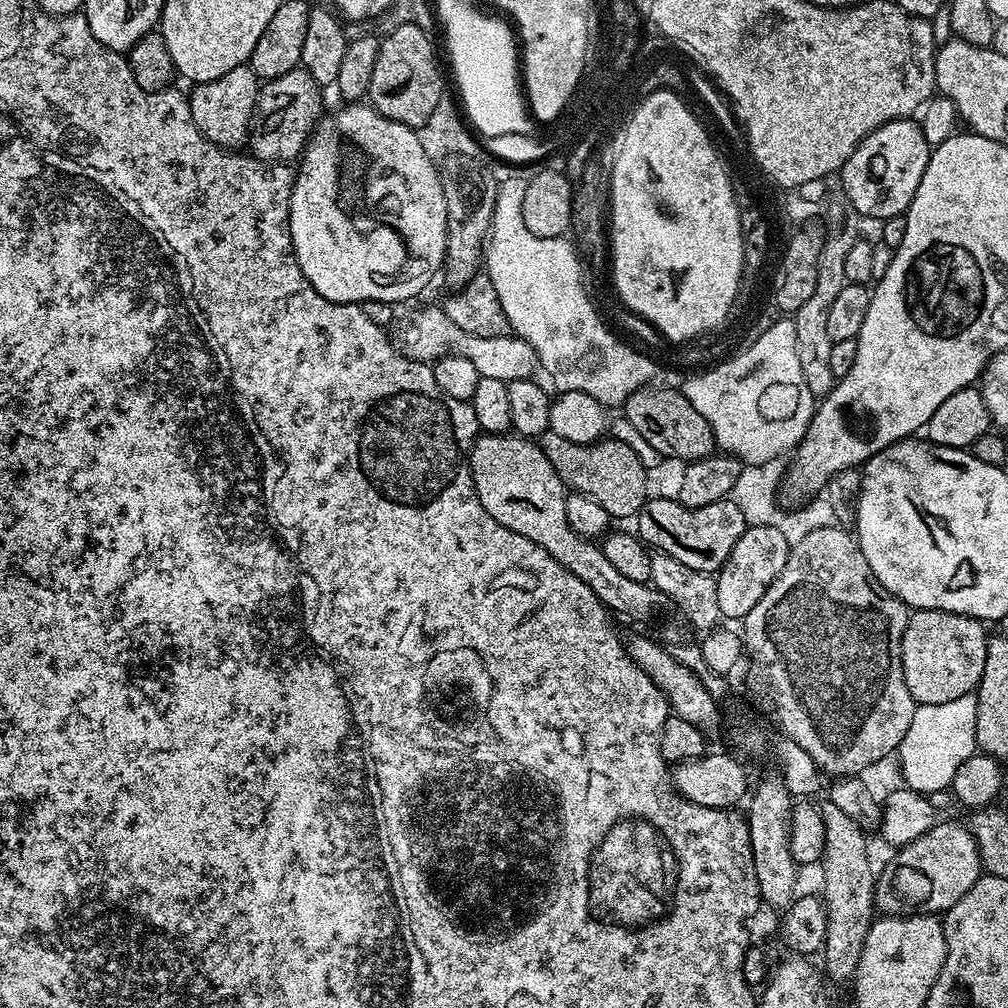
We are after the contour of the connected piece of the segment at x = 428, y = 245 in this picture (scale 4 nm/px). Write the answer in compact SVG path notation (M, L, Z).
M348 102L343 106L345 108L338 109L333 116L324 114L316 121L312 134L304 145L302 159L299 161L300 169L298 167L295 169L288 203L288 233L292 239L292 252L296 256L296 265L302 270L310 286L314 286L314 290L318 290L322 298L335 304L362 305L365 301L380 301L396 306L399 305L399 300L414 299L435 278L436 271L446 264L448 255L446 194L440 175L432 165L429 149L417 129L408 128L402 122L386 118L368 102Z

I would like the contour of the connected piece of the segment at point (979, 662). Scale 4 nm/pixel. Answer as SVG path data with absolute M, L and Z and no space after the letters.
M917 608L909 615L900 657L906 690L917 705L954 702L954 698L975 693L986 666L989 633L984 628L979 620L942 610Z

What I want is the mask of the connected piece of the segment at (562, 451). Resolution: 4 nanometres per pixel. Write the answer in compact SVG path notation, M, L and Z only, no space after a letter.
M547 431L539 437L538 443L546 458L550 458L550 466L554 466L565 489L594 498L594 502L598 502L598 506L602 506L609 517L632 518L639 513L644 501L649 499L644 477L646 464L645 461L640 461L639 454L630 445L623 444L620 440L608 439L601 438L592 444L579 444Z

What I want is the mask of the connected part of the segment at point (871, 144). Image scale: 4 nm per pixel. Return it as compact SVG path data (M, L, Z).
M915 119L891 120L874 130L857 146L854 154L850 154L838 173L853 213L857 217L869 216L877 222L905 215L914 198L914 190L918 190L918 182L922 182L929 155L930 145Z

